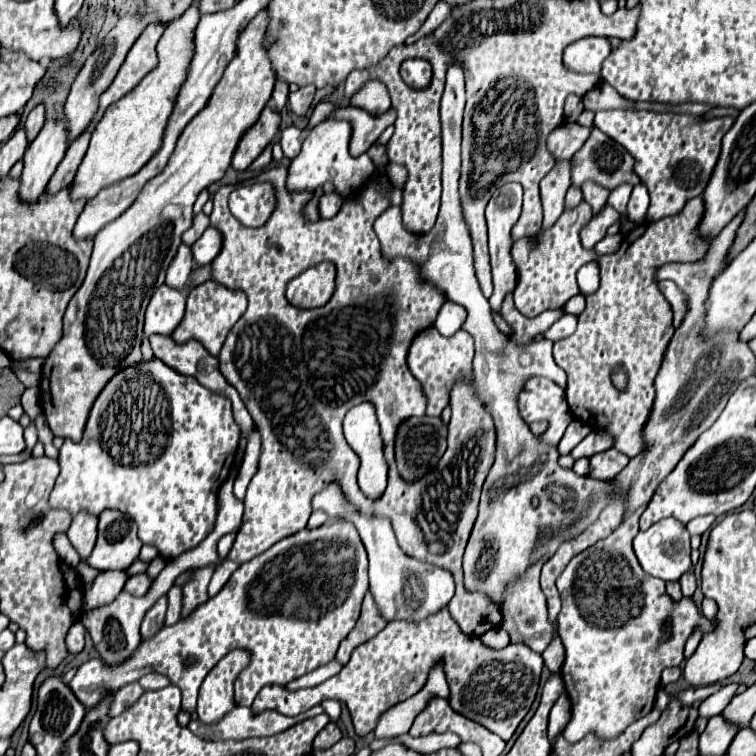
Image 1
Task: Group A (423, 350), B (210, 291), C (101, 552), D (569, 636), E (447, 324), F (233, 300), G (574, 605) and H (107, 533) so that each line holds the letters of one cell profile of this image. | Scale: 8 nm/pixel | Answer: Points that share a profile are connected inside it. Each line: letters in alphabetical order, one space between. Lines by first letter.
A
B F
C H
D G
E

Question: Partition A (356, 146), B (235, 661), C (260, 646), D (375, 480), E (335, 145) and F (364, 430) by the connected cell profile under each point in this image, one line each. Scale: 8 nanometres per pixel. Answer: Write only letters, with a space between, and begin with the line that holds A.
A
B
C
D F
E

